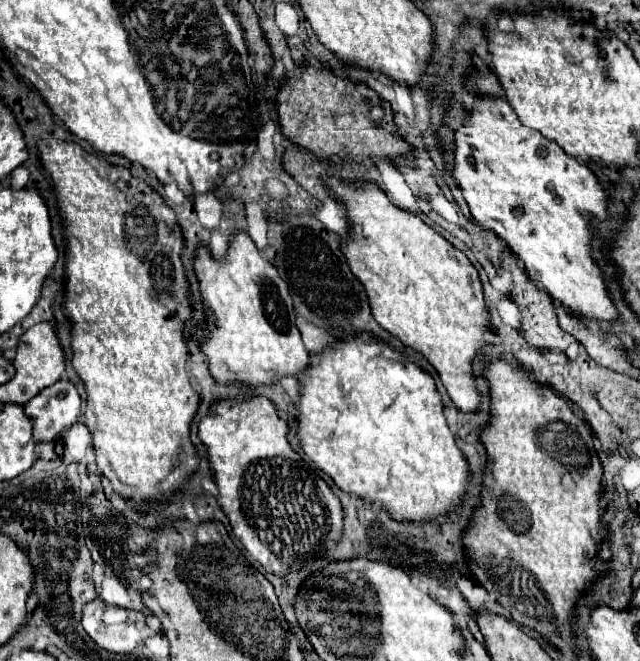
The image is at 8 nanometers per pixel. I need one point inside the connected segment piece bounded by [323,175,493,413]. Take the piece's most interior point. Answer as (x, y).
(422, 290)

